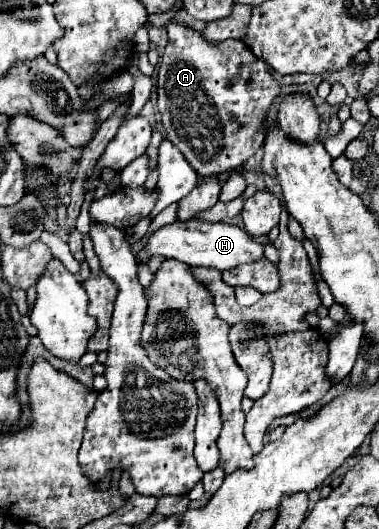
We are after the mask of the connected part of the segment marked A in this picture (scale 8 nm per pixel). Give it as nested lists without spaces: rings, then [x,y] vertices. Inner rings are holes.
[[[169,23],[167,31],[169,43],[163,51],[157,77],[157,109],[161,113],[167,139],[183,153],[199,177],[221,175],[241,167],[263,145],[263,125],[271,105],[281,95],[281,85],[273,79],[269,65],[255,57],[241,41],[229,39],[211,45],[201,37],[199,31],[193,31],[181,23]]]

